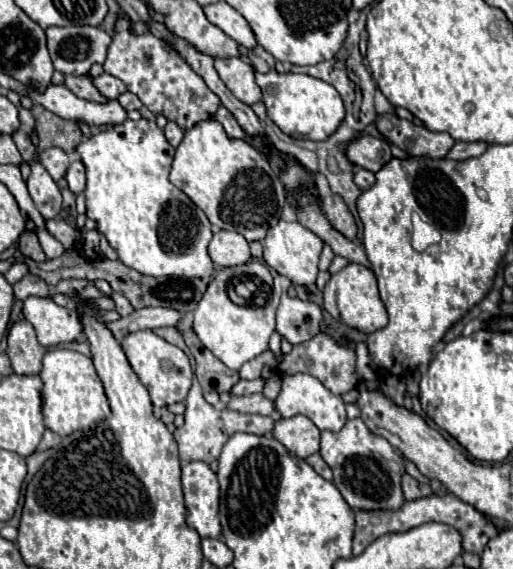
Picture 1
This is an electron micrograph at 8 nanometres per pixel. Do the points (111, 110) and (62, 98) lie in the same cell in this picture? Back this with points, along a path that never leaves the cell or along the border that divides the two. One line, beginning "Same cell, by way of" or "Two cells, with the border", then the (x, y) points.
Same cell, by way of (97, 114)

